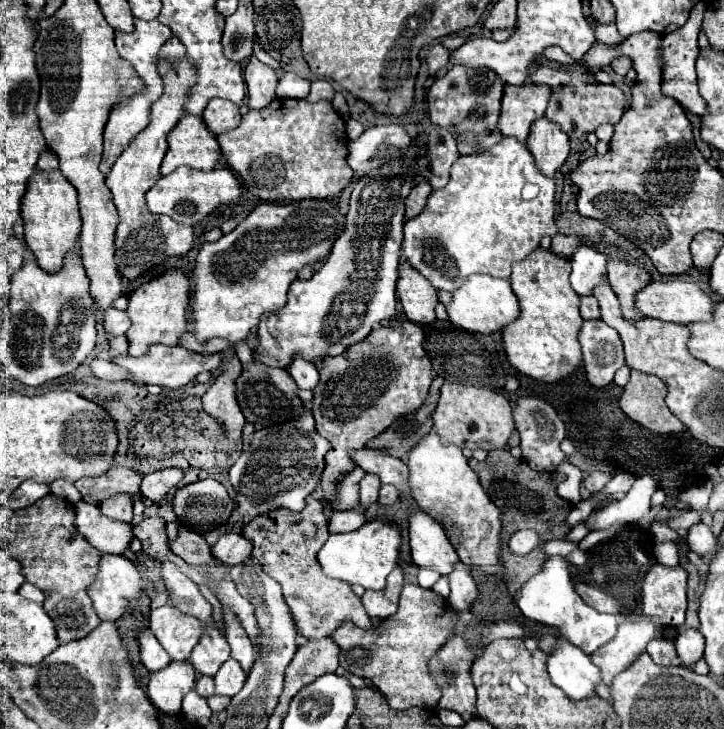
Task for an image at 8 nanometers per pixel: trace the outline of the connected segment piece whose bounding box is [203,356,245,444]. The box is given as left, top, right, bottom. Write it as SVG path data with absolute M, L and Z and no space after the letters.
M231 356L225 364L225 370L221 376L211 384L211 388L203 396L203 408L209 416L213 416L225 436L237 444L241 444L241 430L245 426L245 416L237 404L237 392L235 392L235 380L241 374L241 362L237 356Z

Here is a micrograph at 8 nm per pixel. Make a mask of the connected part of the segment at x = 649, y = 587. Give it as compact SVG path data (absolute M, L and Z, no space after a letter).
M655 563L650 583L642 585L642 608L661 626L681 626L687 610L687 572L681 566L668 568Z

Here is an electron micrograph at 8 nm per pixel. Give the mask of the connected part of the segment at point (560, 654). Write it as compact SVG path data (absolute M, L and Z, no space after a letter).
M557 638L553 652L547 654L547 672L553 684L573 700L591 696L597 682L601 682L599 668L591 662L591 658L565 638Z

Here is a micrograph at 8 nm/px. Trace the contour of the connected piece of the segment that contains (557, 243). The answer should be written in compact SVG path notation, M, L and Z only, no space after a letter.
M557 234L553 236L553 244L551 244L551 252L561 256L561 258L567 258L573 256L573 250L577 250L579 246L583 244L583 240L579 236L565 236L565 234Z

